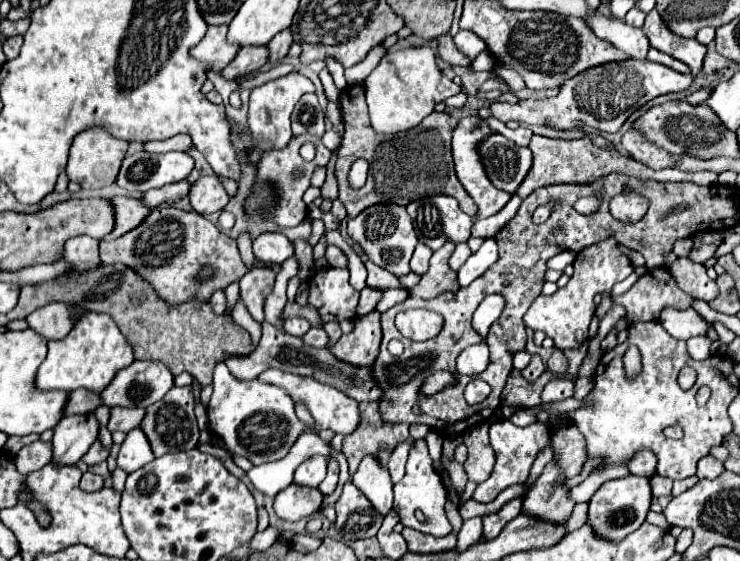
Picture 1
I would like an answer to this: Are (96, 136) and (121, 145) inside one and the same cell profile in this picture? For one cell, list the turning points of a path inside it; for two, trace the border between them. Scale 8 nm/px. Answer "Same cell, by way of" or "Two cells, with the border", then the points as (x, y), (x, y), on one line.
Same cell, by way of (109, 140)

